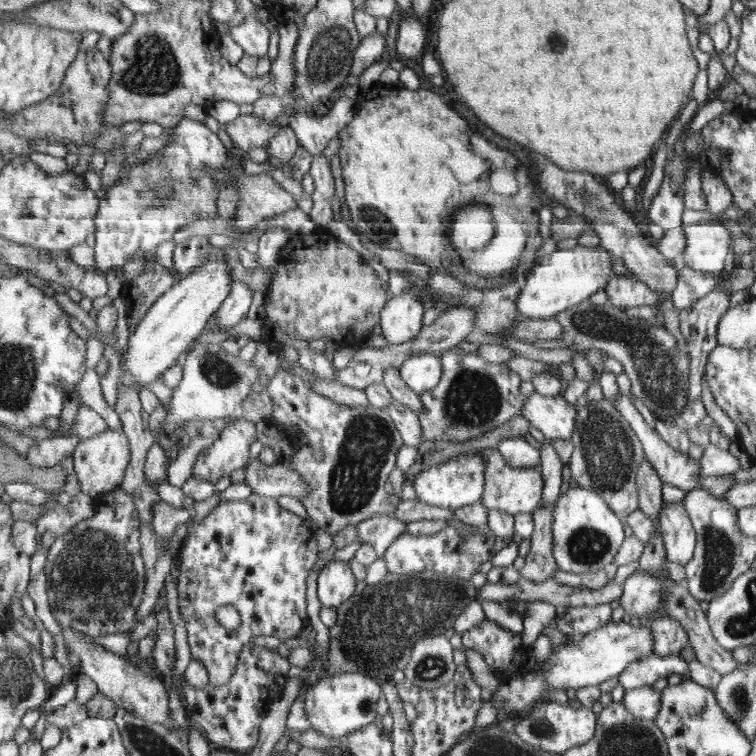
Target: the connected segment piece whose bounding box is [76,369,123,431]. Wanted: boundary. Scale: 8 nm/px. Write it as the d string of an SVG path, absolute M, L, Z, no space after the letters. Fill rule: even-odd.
M88 369L83 375L81 382L76 384L76 390L78 391L81 404L95 410L103 416L103 420L107 422L108 429L118 431L123 430L122 422L116 412L115 408L111 408L107 404L107 400L103 398L103 390L101 390L101 380L97 370Z

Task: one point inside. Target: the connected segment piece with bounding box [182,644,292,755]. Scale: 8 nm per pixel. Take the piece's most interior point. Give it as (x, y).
(231, 716)

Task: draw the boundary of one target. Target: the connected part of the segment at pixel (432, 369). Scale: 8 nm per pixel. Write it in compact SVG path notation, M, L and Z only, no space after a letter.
M421 352L409 357L400 368L400 375L411 390L422 395L433 390L442 379L442 357L439 354Z

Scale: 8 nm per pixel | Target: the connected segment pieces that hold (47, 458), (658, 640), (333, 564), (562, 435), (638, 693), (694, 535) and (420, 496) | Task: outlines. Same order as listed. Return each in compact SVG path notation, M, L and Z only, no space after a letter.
M71 433L62 437L43 439L39 443L31 445L26 456L27 461L40 467L58 465L67 454L73 456L81 441L82 438L79 435Z
M665 612L660 619L642 620L642 625L653 631L653 636L655 636L654 655L678 656L681 650L687 646L687 642L690 642L689 635L683 629L683 625L669 617L669 614Z
M330 561L321 565L316 580L317 595L324 607L340 608L356 594L357 577L349 561Z
M534 392L523 409L523 417L546 439L569 440L577 428L577 407L562 396L545 396Z
M649 686L625 690L623 702L636 717L654 721L661 710L662 692Z
M682 501L664 502L660 521L666 546L666 558L686 566L694 557L698 543L698 533L686 505Z
M479 454L456 456L441 464L430 462L428 469L421 471L415 477L416 501L450 508L453 511L469 507L482 500L486 491L486 470L486 456Z

